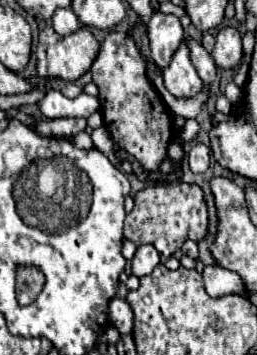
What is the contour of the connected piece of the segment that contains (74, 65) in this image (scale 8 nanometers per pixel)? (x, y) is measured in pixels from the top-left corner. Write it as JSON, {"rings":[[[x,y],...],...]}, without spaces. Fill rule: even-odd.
{"rings":[[[49,24],[39,34],[37,74],[41,78],[57,78],[57,80],[65,80],[65,82],[75,82],[79,76],[83,76],[91,68],[97,52],[99,52],[99,42],[95,40],[95,36],[87,28],[79,28],[73,34],[59,36],[53,30],[53,26]]]}

